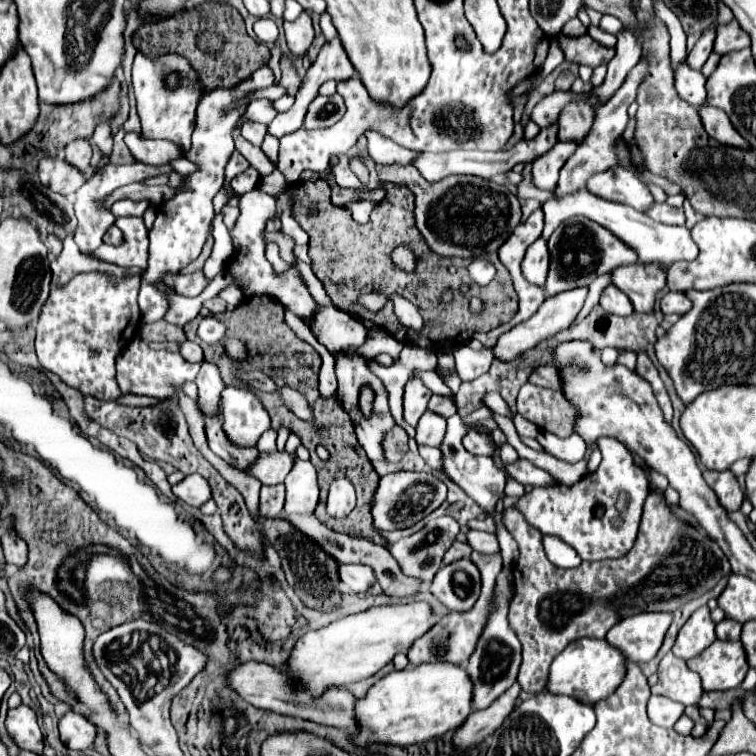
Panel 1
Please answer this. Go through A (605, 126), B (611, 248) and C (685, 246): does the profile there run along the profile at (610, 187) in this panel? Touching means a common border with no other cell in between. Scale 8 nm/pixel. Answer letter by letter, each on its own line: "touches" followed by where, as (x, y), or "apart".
A: touches (599, 172)
B: apart
C: touches (614, 202)

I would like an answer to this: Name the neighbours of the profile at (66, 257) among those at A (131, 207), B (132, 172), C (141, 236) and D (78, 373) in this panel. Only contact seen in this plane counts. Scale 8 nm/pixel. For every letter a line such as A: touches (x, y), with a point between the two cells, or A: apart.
A: apart
B: touches (79, 247)
C: touches (115, 263)
D: touches (99, 272)

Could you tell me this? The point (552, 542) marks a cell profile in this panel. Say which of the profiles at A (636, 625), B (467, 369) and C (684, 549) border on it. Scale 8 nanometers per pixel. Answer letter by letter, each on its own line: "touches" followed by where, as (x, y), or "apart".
A: apart
B: apart
C: touches (560, 566)

